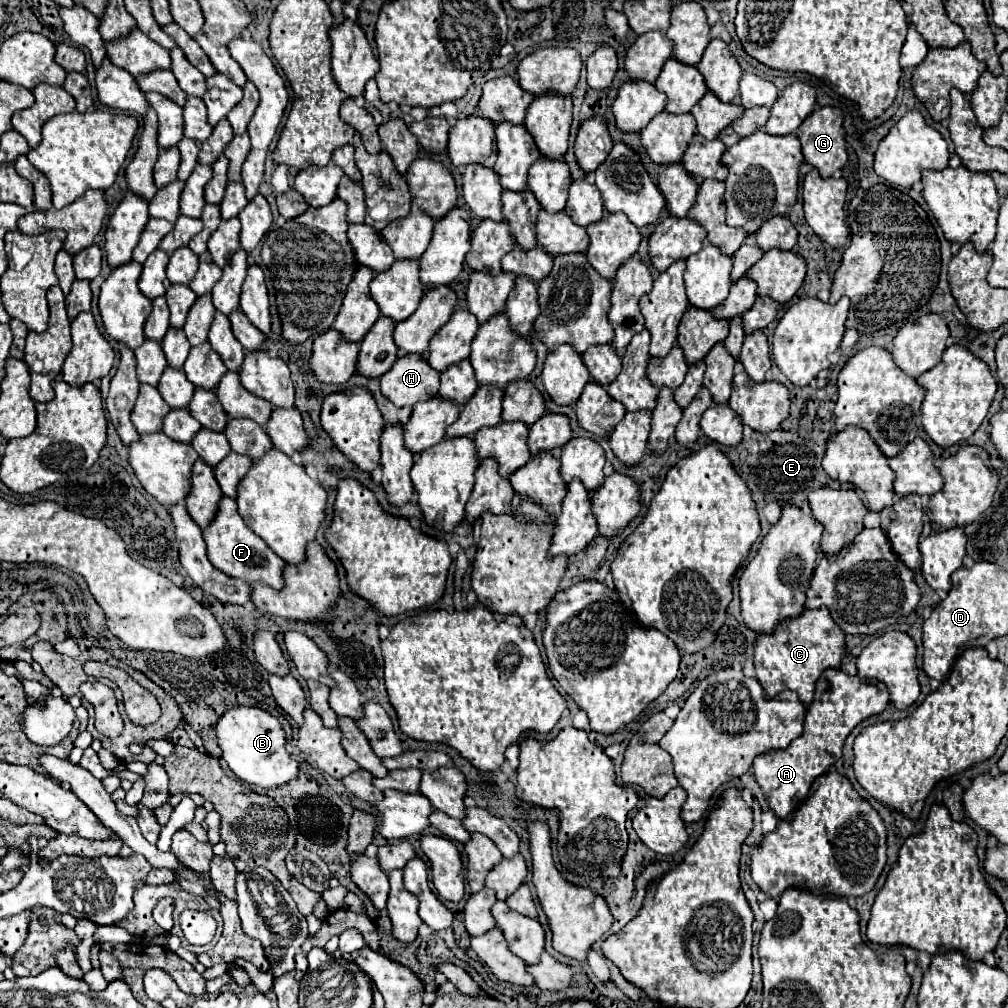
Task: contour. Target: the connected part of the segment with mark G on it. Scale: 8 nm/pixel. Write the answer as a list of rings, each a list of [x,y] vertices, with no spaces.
[[[834,106],[816,108],[798,130],[804,160],[830,178],[848,160],[844,136],[844,112]]]

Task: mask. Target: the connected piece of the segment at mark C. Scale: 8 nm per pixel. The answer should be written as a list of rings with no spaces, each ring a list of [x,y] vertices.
[[[828,608],[804,610],[796,618],[782,620],[772,634],[758,634],[754,648],[756,678],[762,684],[768,698],[790,688],[798,692],[804,704],[812,702],[814,684],[822,670],[838,668],[844,656],[844,632],[832,620]]]

